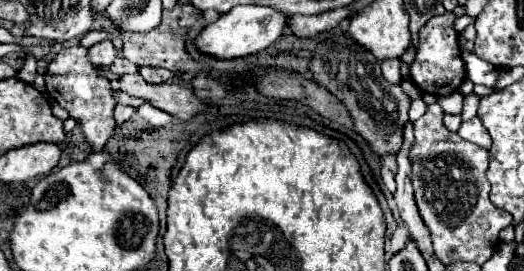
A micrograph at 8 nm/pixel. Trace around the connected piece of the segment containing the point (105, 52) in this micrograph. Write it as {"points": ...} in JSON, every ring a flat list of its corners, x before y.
{"points":[[103,40,103,42,97,42,95,46,91,46,87,50,87,54,95,66,109,66,115,58,115,48,113,48,111,40]]}

